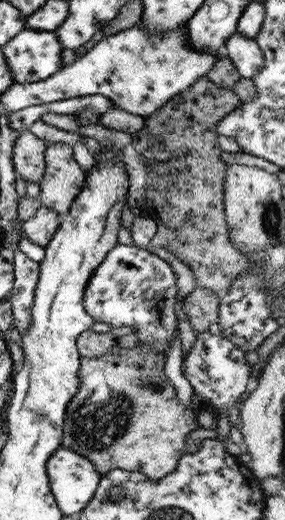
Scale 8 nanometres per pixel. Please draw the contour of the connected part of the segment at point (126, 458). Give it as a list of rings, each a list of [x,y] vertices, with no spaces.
[[[115,345],[103,356],[81,358],[80,387],[68,403],[61,447],[89,459],[101,476],[115,469],[138,470],[151,480],[172,473],[186,451],[186,435],[201,424],[197,417],[199,411],[194,408],[189,411],[176,396],[176,388],[165,374],[165,359],[167,355],[146,353],[140,345],[131,349]]]

